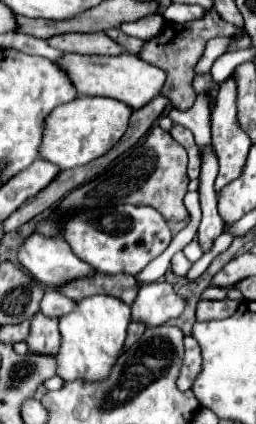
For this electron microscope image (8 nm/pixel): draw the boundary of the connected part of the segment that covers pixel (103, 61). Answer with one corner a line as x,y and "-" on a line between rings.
121,53
117,57
101,55
65,55
59,65
67,71
79,95
101,95
129,103
133,109
141,109
145,103
155,99
165,85
165,71
145,63
141,57

